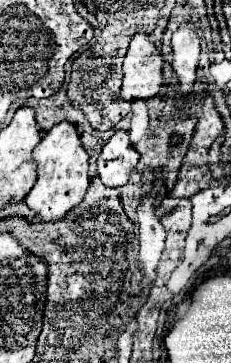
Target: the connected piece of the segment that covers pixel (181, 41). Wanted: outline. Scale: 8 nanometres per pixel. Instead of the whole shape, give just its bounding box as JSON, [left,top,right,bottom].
[172,25,200,97]

